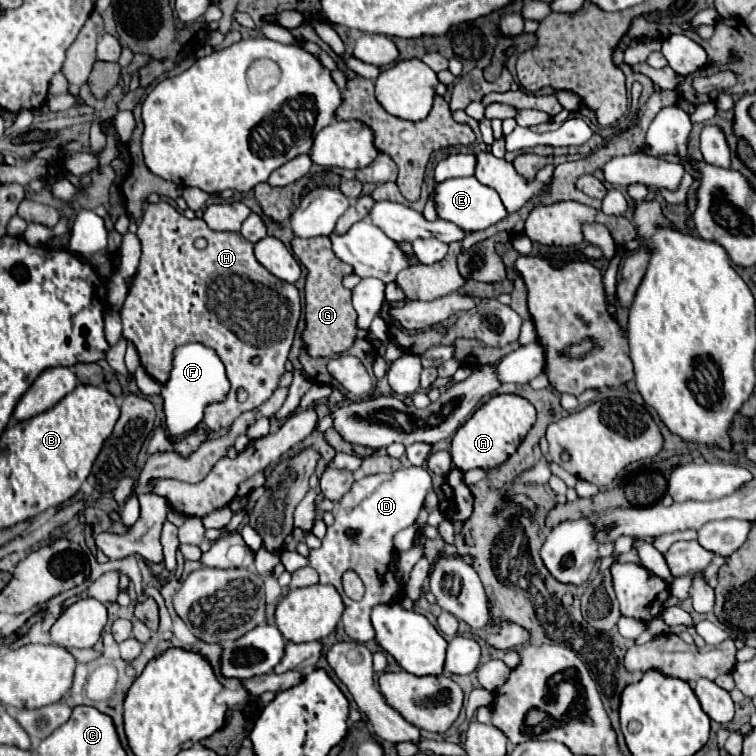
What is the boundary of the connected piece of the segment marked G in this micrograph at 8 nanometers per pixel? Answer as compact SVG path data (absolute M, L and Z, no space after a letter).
M318 236L318 238L294 238L292 240L292 252L296 254L296 258L308 268L308 276L306 276L306 288L304 288L304 296L306 296L306 306L304 306L304 314L306 314L306 330L302 334L304 344L308 346L310 356L336 356L346 352L358 332L358 324L356 324L356 310L352 306L352 292L348 288L342 286L342 280L352 272L352 266L344 264L334 252L332 252L332 242L326 236Z

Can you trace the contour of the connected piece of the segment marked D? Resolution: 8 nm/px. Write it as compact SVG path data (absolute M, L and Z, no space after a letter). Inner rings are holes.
M400 468L392 474L374 474L366 476L352 484L350 492L334 508L334 524L328 526L328 532L318 550L310 550L310 566L320 574L320 584L332 584L342 600L342 628L356 642L368 642L374 638L374 628L370 628L370 612L376 604L400 602L404 592L402 584L396 578L396 550L392 538L398 530L414 524L418 512L422 510L424 496L432 488L430 472L424 468ZM354 530L356 536L348 536L346 532ZM352 568L364 582L366 594L362 600L354 602L346 598L342 590L342 574Z

